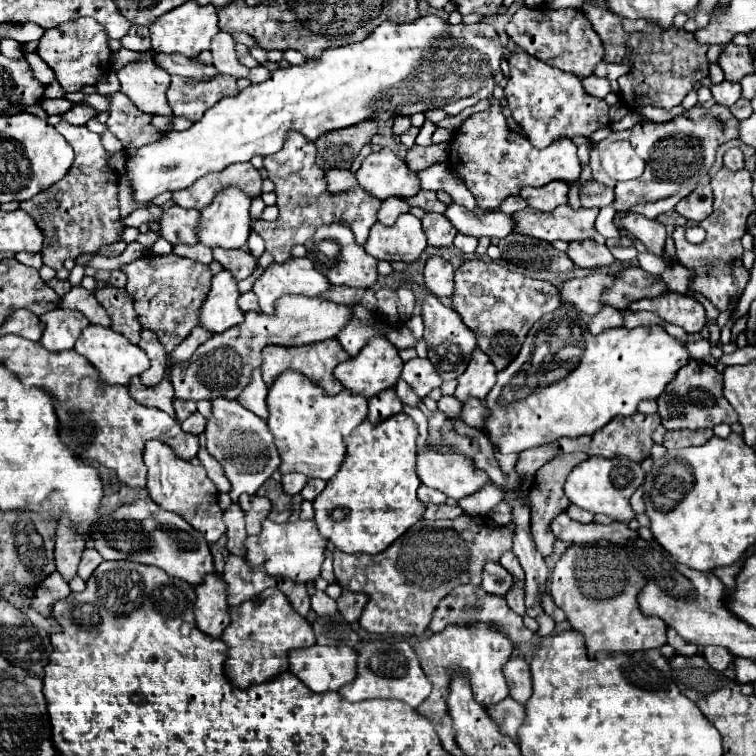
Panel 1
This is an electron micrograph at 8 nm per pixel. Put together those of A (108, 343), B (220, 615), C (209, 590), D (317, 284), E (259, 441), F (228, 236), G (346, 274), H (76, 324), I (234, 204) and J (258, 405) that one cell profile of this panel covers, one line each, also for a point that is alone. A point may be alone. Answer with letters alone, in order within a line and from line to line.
A
B C
D
E
F I
G
H
J

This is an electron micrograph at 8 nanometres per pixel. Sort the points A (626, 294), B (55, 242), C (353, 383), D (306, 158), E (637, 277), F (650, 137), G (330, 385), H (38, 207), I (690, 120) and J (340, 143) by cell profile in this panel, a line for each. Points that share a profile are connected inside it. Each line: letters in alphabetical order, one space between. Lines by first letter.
A E
B H
C
D
F I
G
J

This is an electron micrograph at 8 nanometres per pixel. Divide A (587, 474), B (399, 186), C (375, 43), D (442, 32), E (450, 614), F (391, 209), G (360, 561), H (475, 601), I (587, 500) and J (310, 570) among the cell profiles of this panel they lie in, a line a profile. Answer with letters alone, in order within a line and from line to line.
A I
B
C D
E H
F
G
J

